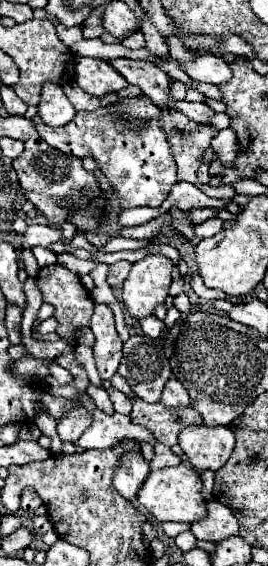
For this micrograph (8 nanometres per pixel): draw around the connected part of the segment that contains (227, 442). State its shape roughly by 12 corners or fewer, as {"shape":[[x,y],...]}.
{"shape":[[185,426],[179,446],[193,468],[219,470],[233,452],[227,426]]}

